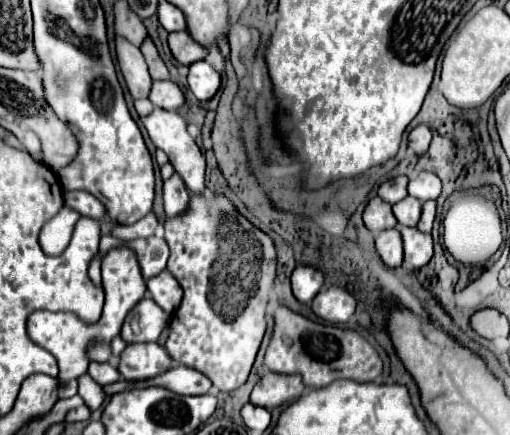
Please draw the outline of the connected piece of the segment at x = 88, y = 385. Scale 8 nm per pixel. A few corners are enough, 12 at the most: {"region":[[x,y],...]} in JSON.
{"region":[[89,375],[79,377],[79,395],[91,411],[107,397]]}

